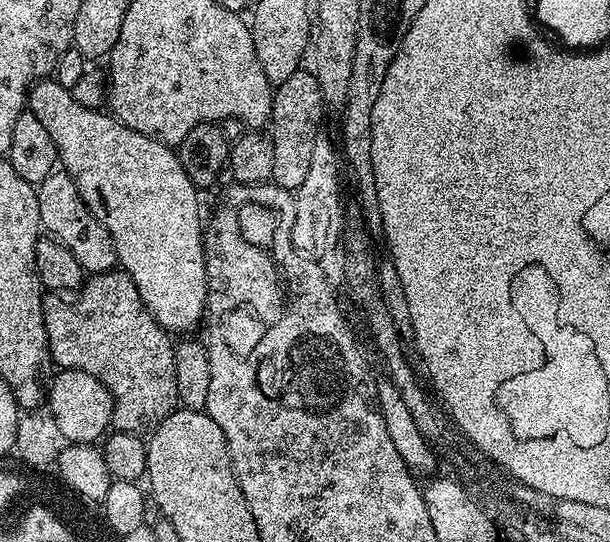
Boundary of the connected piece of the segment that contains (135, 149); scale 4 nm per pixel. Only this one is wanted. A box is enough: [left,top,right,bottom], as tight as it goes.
[26,77,208,337]

